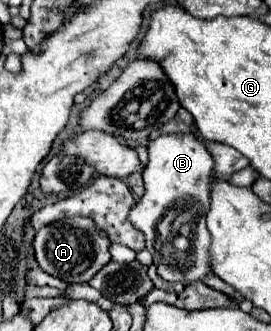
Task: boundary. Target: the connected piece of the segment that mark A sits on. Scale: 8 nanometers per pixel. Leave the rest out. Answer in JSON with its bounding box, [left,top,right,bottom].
[32,217,110,283]

